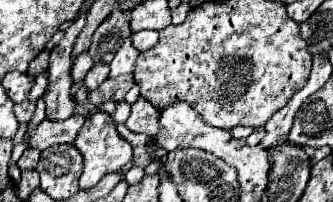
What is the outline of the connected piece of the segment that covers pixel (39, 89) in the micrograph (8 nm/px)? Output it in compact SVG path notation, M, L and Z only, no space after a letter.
M41 73L41 75L37 75L37 77L35 77L35 85L33 85L33 89L31 89L31 93L29 93L27 101L35 103L35 101L45 93L45 89L47 89L47 75L45 75L45 73Z

